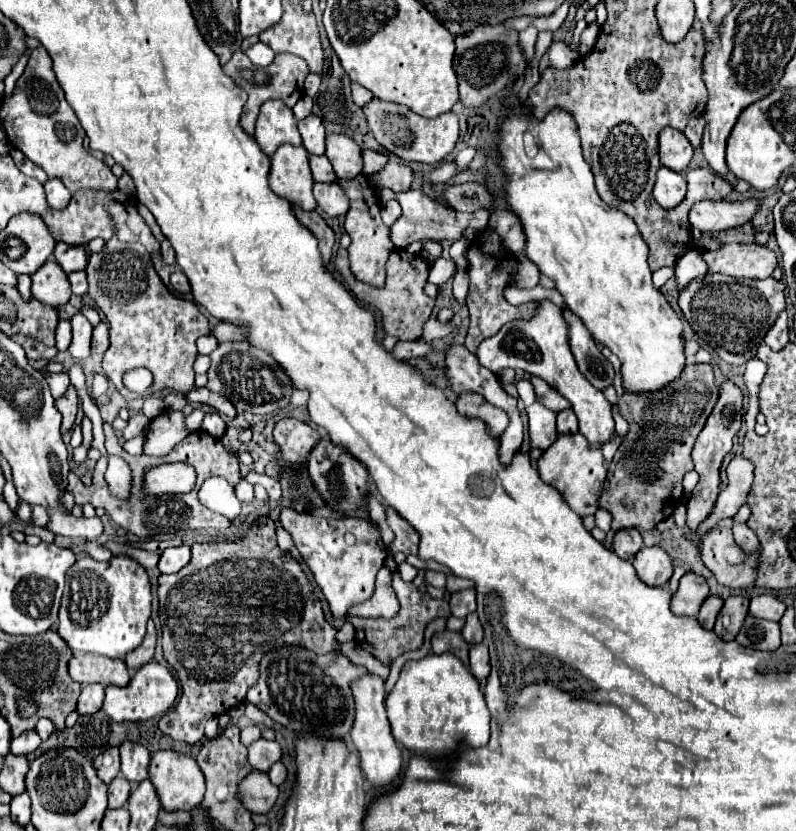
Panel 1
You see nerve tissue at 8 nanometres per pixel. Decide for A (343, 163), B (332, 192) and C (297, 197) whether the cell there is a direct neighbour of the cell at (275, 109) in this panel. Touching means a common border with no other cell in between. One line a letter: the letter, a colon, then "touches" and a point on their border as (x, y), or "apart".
A: apart
B: apart
C: touches (284, 144)

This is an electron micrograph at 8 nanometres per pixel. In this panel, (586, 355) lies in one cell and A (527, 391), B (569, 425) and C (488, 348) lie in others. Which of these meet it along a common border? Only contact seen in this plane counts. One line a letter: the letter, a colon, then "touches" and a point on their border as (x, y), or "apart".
A: apart
B: apart
C: touches (573, 355)

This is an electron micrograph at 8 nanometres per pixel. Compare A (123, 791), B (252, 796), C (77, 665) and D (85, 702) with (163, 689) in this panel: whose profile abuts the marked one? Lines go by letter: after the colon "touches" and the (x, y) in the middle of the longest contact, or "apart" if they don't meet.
A: apart
B: apart
C: touches (120, 686)
D: touches (103, 699)

